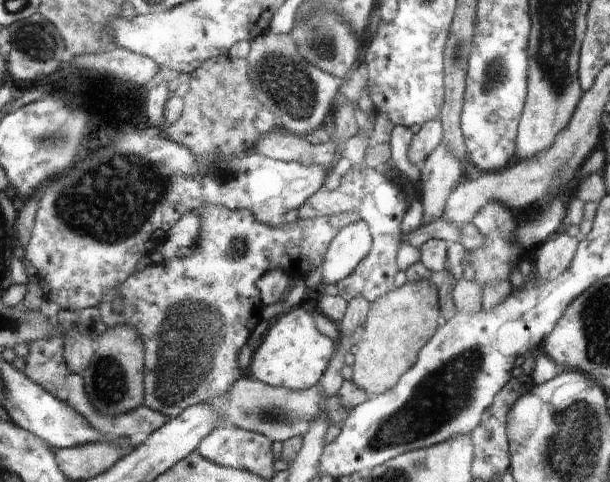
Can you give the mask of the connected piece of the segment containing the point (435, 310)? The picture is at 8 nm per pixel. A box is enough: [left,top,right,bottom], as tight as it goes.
[351,280,439,396]

